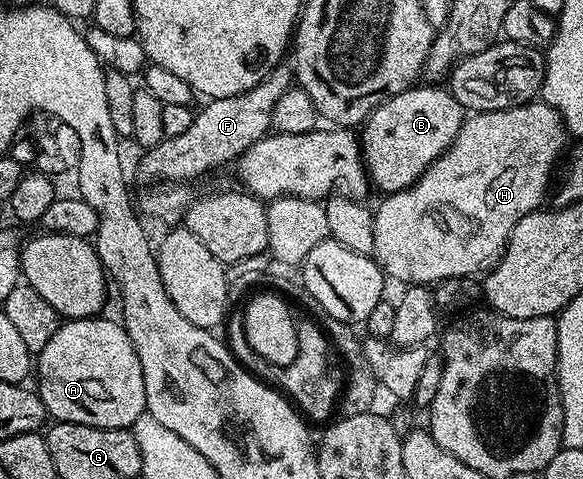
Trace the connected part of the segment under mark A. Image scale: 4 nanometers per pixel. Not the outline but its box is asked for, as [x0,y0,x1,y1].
[35,315,146,429]

